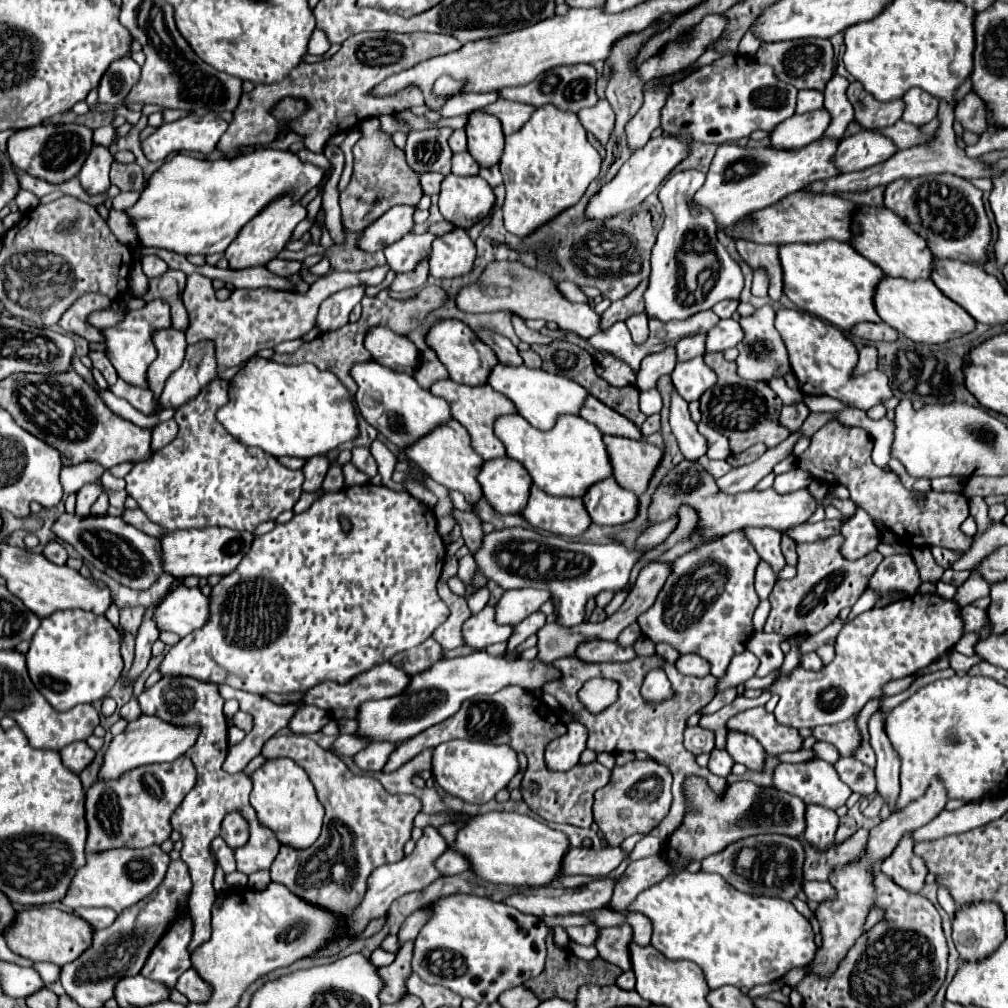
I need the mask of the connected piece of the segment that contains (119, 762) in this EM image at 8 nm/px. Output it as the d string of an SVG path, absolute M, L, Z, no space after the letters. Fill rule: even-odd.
M146 716L128 722L126 730L110 742L106 754L104 754L104 764L100 768L98 778L120 778L126 770L144 766L144 764L160 764L160 762L174 762L182 754L186 754L198 740L200 726L174 726L158 716Z

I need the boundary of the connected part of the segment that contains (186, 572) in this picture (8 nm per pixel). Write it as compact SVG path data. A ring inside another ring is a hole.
M186 528L186 530L172 530L160 536L160 550L162 550L162 570L174 578L198 576L206 578L212 574L226 576L230 574L242 560L242 556L252 546L254 536L250 532L236 532L226 528Z

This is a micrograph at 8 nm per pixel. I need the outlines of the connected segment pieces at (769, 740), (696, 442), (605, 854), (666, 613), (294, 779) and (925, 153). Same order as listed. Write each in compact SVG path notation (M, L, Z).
M764 706L744 710L728 720L728 730L754 736L766 750L768 756L780 756L784 752L796 752L802 748L804 738L798 730L782 726L774 714L766 712Z
M676 390L672 394L672 404L670 404L670 426L686 460L698 460L706 454L708 442L702 434L698 434L696 422L692 422L690 418L688 404L682 402L682 398L678 398Z
M572 848L570 854L566 854L566 874L588 874L588 876L608 876L612 870L616 870L622 860L626 860L630 854L618 848Z
M736 530L728 534L728 538L722 538L712 544L700 544L686 552L684 556L676 558L670 570L670 576L666 584L662 586L654 606L638 616L638 624L642 628L642 634L650 638L654 644L658 642L670 642L680 654L698 654L706 658L712 664L712 676L722 678L728 670L728 664L734 654L740 654L746 650L746 642L754 634L752 630L752 616L758 608L760 600L754 592L754 572L760 562L752 542L744 534L744 530Z
M288 758L268 760L260 770L252 774L252 784L254 790L250 794L250 804L256 810L258 822L260 826L272 830L282 846L304 850L318 840L322 832L324 806L316 798L316 790L302 768L298 768Z
M940 102L940 110L938 110L938 118L940 118L940 128L938 128L938 142L934 142L934 146L918 146L918 150L900 150L898 154L894 154L894 158L890 158L884 164L866 168L866 170L858 170L858 172L848 172L848 174L840 174L838 178L828 178L826 182L814 182L814 186L808 186L806 190L810 192L826 192L826 194L834 194L834 192L860 192L860 190L870 190L874 186L880 184L890 184L898 178L916 178L916 176L924 176L924 174L940 174L940 172L950 172L962 178L998 178L1004 174L1004 170L994 170L990 164L980 162L978 158L968 158L964 154L962 148L958 148L956 138L954 138L954 130L952 130L952 122L954 122L954 110L950 110L950 106L942 106Z

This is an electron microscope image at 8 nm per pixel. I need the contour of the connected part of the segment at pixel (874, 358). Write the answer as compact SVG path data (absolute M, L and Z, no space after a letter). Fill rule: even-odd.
M864 346L860 350L860 360L856 366L856 374L864 374L878 368L878 350L874 346Z

